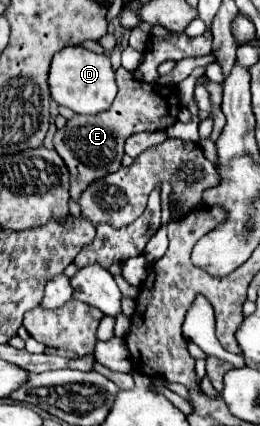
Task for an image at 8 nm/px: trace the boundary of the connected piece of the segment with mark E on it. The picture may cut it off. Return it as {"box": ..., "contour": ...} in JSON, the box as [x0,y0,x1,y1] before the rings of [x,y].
{"box":[54,68,180,202],"contour":[[[118,68],[116,70],[118,82],[118,96],[110,110],[94,116],[74,116],[66,122],[64,128],[56,130],[54,148],[66,162],[72,182],[70,182],[70,196],[74,202],[80,200],[82,192],[98,178],[104,178],[120,168],[120,160],[124,156],[124,140],[136,132],[154,132],[164,130],[176,122],[180,100],[178,88],[170,84],[148,84],[142,80],[132,78],[132,72]]]}

